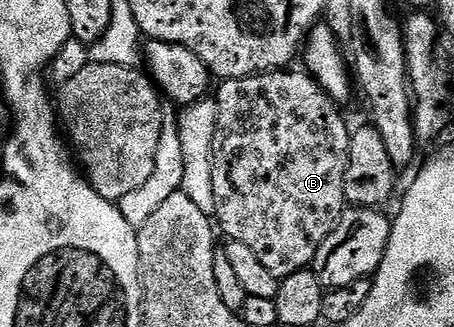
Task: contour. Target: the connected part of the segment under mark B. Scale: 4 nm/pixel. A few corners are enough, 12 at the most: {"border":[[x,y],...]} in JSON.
{"border":[[307,70],[214,95],[219,230],[278,280],[346,210],[352,131]]}

